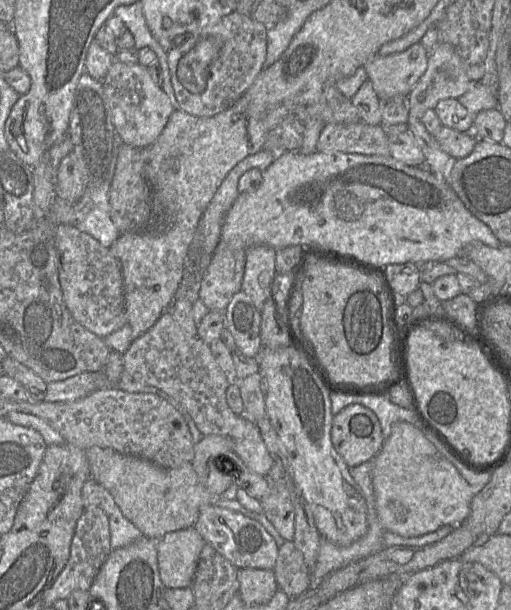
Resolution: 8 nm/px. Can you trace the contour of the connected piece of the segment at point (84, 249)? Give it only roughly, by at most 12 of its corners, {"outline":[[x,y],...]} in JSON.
{"outline":[[66,224],[55,245],[63,300],[102,339],[127,324],[122,267]]}

